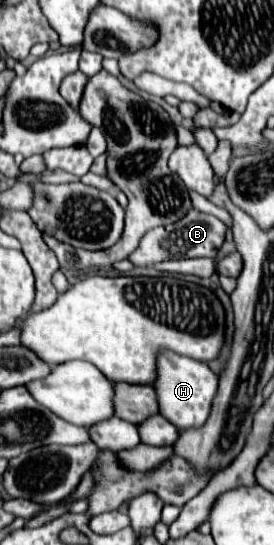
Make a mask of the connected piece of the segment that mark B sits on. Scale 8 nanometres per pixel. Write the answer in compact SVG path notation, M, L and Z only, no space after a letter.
M192 208L180 222L176 222L172 226L152 228L140 240L140 246L132 252L132 256L128 260L132 260L132 264L136 264L136 266L152 266L156 262L170 260L170 258L200 258L200 256L216 258L216 254L224 242L224 236L226 236L224 222L220 222L216 216L202 214Z

